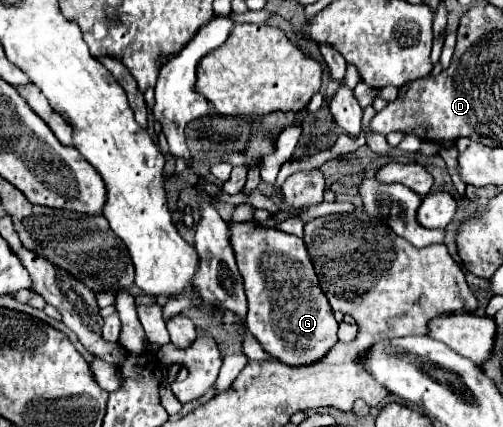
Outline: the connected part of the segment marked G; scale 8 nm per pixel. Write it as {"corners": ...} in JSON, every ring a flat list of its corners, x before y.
{"corners":[[255,221,247,223,231,223,229,225,229,241,235,251,237,267,243,277,245,295,249,301,249,311,245,317,249,333,261,343,261,347,273,357,283,361,285,365,305,365,321,359,335,343,337,343,337,321,329,307,327,297,323,295,317,275,313,271,311,259,307,255,303,239,283,233,279,229,263,227]]}

